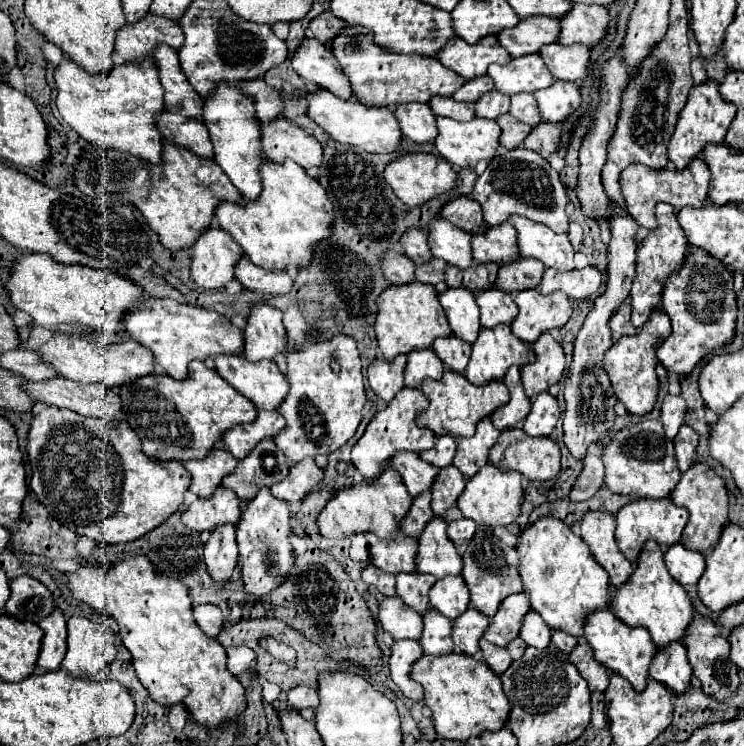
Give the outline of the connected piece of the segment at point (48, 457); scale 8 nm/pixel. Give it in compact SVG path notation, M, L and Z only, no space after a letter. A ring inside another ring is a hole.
M44 407L44 411L34 415L28 437L28 457L32 465L30 489L48 509L48 515L70 531L102 545L130 543L156 529L178 511L190 487L190 473L182 463L152 463L152 459L146 459L138 435L126 421L104 423L100 419L82 417L70 409Z

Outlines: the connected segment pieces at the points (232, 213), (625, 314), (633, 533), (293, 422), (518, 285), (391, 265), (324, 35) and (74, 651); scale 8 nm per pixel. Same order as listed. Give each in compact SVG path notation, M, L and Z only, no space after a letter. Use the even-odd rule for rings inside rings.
M266 159L262 163L262 185L264 191L260 199L246 201L246 207L220 203L216 211L218 227L230 233L244 249L246 257L266 271L284 271L288 265L294 265L296 269L310 267L314 247L320 241L330 239L332 233L334 209L326 191L294 161L286 161L278 167Z
M622 303L622 307L618 309L618 315L610 319L610 329L618 335L636 335L634 325L630 323L630 305Z
M638 499L634 503L628 503L624 509L616 515L616 541L624 557L632 563L638 561L638 555L646 541L656 541L660 547L672 547L680 541L680 535L688 523L688 511L682 511L682 507L674 507L670 499Z
M336 335L330 341L308 337L306 351L288 353L286 361L290 395L278 411L284 415L288 425L282 435L274 437L274 443L290 463L300 463L304 457L316 457L320 453L328 455L340 449L350 437L354 437L362 421L362 407L366 403L364 377L354 339L346 335ZM332 357L336 357L342 367L338 375L330 369Z
M518 259L518 263L512 263L510 267L500 267L496 287L500 291L526 291L536 289L544 275L544 265L532 259Z
M390 251L390 255L386 255L386 259L382 259L382 269L384 269L384 275L388 277L390 283L408 285L414 281L416 265L406 255Z
M322 13L320 17L310 21L310 35L314 39L318 39L320 43L328 45L328 43L332 43L334 37L340 35L342 25L346 25L346 23L342 23L340 19L334 19L334 15L330 15L330 13Z
M86 617L68 619L68 651L62 661L74 677L92 677L116 657L114 633L102 623L94 623Z

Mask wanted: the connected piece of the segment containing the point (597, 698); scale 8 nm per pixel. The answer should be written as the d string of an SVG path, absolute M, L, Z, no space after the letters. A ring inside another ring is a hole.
M594 691L592 693L592 721L590 725L594 729L604 729L608 725L608 719L606 719L606 703L604 703L604 695Z

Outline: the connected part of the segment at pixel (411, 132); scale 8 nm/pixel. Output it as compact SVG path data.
M408 103L396 107L394 115L400 121L404 137L408 137L414 143L434 143L438 135L438 127L436 127L436 115L428 105Z

